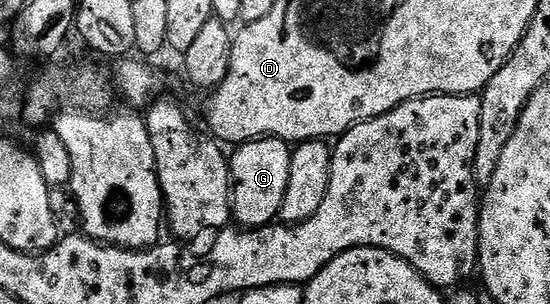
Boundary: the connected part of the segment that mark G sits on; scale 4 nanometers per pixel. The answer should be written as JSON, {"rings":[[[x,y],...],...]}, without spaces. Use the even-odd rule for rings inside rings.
{"rings":[[[261,136],[258,140],[247,140],[244,144],[235,145],[234,151],[231,153],[228,161],[228,173],[232,179],[232,220],[242,228],[261,228],[267,224],[273,223],[280,215],[280,207],[282,206],[282,198],[286,198],[286,186],[290,182],[290,162],[292,161],[292,148],[289,141],[279,140],[273,136]]]}

